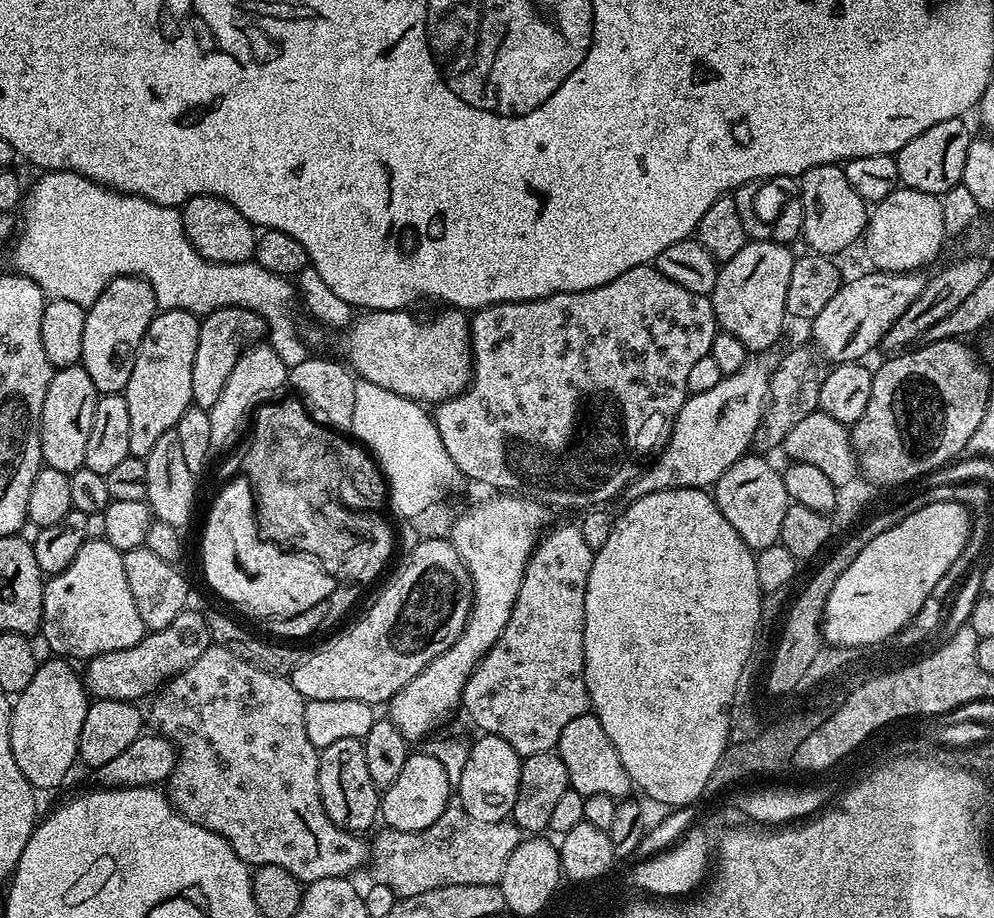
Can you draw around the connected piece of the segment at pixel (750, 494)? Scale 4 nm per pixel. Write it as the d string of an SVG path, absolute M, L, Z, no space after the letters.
M745 454L730 465L714 485L714 499L718 510L722 510L722 518L738 530L738 538L753 550L779 541L782 517L790 503L781 469L766 459L760 454Z

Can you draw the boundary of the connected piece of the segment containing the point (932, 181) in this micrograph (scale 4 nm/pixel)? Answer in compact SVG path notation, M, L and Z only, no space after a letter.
M950 118L946 122L938 122L938 126L922 130L918 138L910 138L902 150L894 153L898 162L898 178L903 187L941 197L946 190L960 183L962 166L966 166L966 150L970 150L970 142L974 138L974 132L968 129L966 121L964 118Z

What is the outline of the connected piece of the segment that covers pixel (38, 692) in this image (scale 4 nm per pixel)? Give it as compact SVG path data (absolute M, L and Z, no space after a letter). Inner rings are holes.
M52 656L37 665L34 677L13 701L10 748L14 762L33 789L52 790L68 776L79 759L82 725L90 697L81 675L67 659ZM72 666L72 667L71 667Z

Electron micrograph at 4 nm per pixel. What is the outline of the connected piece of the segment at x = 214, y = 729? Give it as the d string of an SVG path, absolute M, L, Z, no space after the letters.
M213 646L206 650L206 654L202 654L202 658L198 658L186 670L182 670L177 676L173 676L171 680L167 681L164 687L155 693L152 702L152 709L147 709L146 712L146 720L151 731L172 741L178 753L176 765L166 781L168 801L176 807L177 812L181 812L190 822L211 832L217 832L222 838L226 838L226 842L230 842L234 854L238 854L238 858L242 858L245 864L249 866L262 864L282 866L286 870L290 870L290 874L294 874L294 878L298 878L301 882L311 882L322 878L338 878L339 876L348 878L353 875L351 872L355 868L360 868L363 864L365 867L369 863L370 848L364 840L365 837L360 834L343 832L334 822L330 822L330 818L322 806L320 787L318 786L320 752L312 745L310 738L306 738L306 718L304 717L306 701L302 694L298 694L298 690L294 690L289 677L275 676L266 670L258 670L254 666L250 666L250 662L238 658L230 650Z

